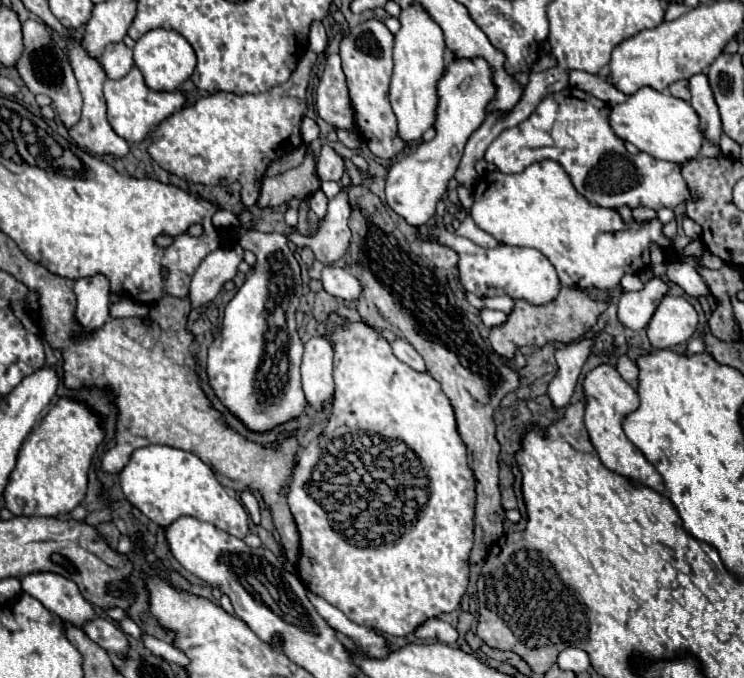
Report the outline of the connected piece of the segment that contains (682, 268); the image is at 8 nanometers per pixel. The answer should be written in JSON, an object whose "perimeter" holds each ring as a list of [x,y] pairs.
{"perimeter":[[[672,261],[668,265],[668,281],[684,287],[684,291],[690,295],[690,297],[700,297],[700,295],[706,295],[710,297],[710,291],[706,287],[706,283],[702,281],[702,277],[698,275],[696,267],[690,265],[690,263],[682,263],[682,261]]]}

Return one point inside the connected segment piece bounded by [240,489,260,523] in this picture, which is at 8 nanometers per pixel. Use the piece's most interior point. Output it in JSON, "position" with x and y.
{"position":[248,499]}

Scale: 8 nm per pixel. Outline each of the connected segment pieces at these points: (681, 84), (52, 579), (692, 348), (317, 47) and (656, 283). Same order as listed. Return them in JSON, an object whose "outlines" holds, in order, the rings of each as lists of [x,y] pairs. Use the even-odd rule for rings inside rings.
{"outlines":[[[[682,79],[682,81],[676,81],[668,87],[668,91],[678,97],[678,99],[684,99],[684,101],[690,101],[690,89],[688,89],[688,81]]],[[[38,571],[22,577],[20,581],[28,595],[38,599],[46,609],[72,625],[84,625],[96,615],[94,607],[82,597],[78,585],[72,579],[54,575],[50,571]]],[[[706,323],[706,327],[702,329],[702,333],[698,335],[698,337],[694,337],[694,339],[690,339],[688,341],[688,355],[692,355],[692,353],[700,353],[700,351],[704,351],[706,349],[706,343],[704,343],[704,335],[708,333],[708,323]]],[[[314,21],[308,33],[308,49],[316,54],[324,54],[327,48],[328,38],[324,25],[320,21]]],[[[650,277],[644,283],[644,289],[640,291],[630,291],[630,293],[622,293],[620,303],[618,303],[618,317],[620,321],[634,331],[644,329],[658,303],[662,301],[662,297],[668,295],[668,283],[662,281],[660,277]]]]}

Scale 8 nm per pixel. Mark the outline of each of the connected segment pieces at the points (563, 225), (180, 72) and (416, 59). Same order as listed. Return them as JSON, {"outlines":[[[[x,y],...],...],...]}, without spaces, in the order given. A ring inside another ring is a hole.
{"outlines":[[[[554,161],[532,163],[526,171],[518,175],[504,175],[496,171],[496,173],[488,173],[480,177],[478,185],[474,187],[472,219],[482,231],[490,233],[498,243],[538,249],[554,265],[558,279],[564,287],[574,287],[582,291],[586,289],[612,291],[620,285],[620,279],[626,273],[640,275],[642,271],[648,271],[650,269],[650,245],[658,245],[664,251],[666,261],[670,261],[672,257],[668,255],[668,249],[674,241],[664,235],[662,231],[664,223],[660,219],[632,221],[628,229],[616,231],[616,227],[624,223],[620,213],[608,207],[594,207],[588,199],[582,199],[582,195],[574,191],[574,185],[570,183],[570,177],[566,175],[566,171],[562,171],[562,165]]],[[[154,29],[142,35],[142,39],[136,41],[134,47],[134,63],[142,71],[146,85],[156,91],[172,91],[180,87],[182,81],[186,81],[194,67],[196,67],[196,55],[190,43],[186,43],[184,35],[178,35],[174,29]]],[[[420,3],[404,7],[398,15],[398,21],[402,27],[394,35],[394,75],[390,83],[390,103],[398,117],[400,137],[410,145],[416,145],[420,143],[422,133],[436,121],[436,83],[446,69],[446,43],[442,29],[438,23],[434,23],[434,19],[430,19],[430,13]]]]}

